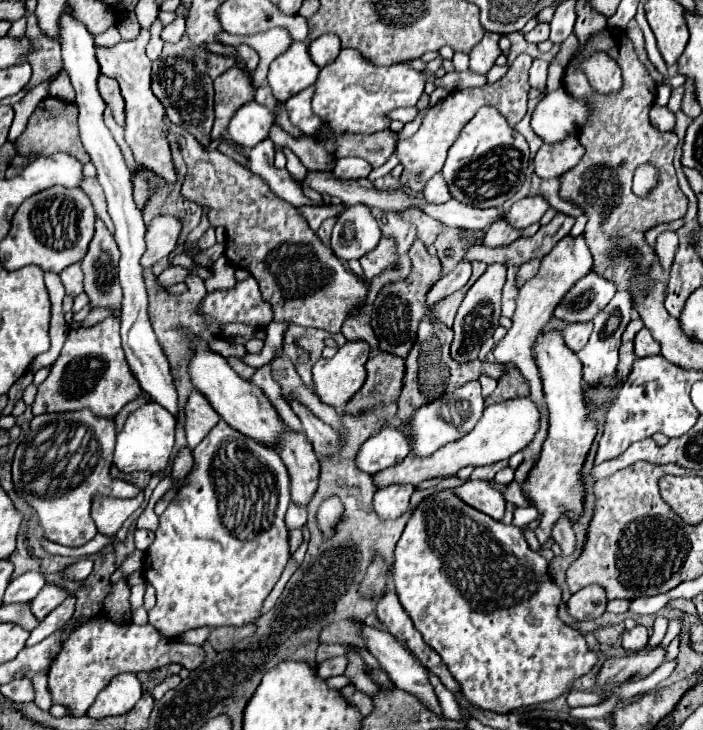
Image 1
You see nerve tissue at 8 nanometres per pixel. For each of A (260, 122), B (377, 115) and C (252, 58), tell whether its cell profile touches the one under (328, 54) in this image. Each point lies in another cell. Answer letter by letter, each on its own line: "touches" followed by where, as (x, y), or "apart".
A: apart
B: touches (333, 60)
C: apart

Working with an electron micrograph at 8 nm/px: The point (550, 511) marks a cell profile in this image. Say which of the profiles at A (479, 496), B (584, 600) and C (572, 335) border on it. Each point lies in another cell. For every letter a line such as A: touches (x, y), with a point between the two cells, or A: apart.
A: apart
B: apart
C: touches (565, 343)

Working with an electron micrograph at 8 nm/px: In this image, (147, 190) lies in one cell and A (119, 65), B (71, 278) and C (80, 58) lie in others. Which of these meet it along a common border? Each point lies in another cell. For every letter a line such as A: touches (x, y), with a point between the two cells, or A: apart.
A: touches (153, 172)
B: apart
C: touches (132, 195)

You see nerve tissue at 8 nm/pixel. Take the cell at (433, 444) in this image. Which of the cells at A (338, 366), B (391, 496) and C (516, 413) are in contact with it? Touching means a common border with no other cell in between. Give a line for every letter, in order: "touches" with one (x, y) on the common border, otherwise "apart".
A: apart
B: apart
C: touches (451, 441)

